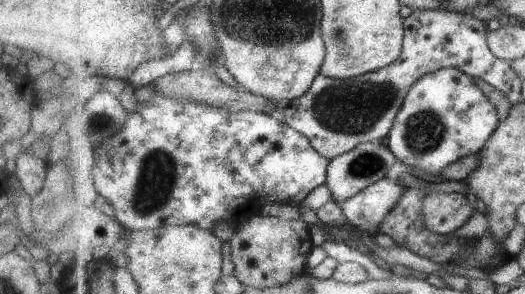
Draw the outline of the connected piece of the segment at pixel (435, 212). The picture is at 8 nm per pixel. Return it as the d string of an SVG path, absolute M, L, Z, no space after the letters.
M432 192L423 199L423 221L425 225L439 235L455 233L475 214L473 203L467 201L463 193Z

